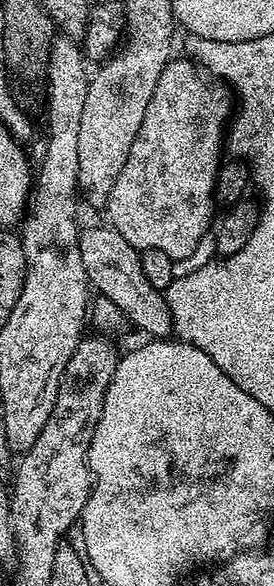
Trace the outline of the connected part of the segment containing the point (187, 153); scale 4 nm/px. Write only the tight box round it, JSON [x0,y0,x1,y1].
[107,58,231,261]

